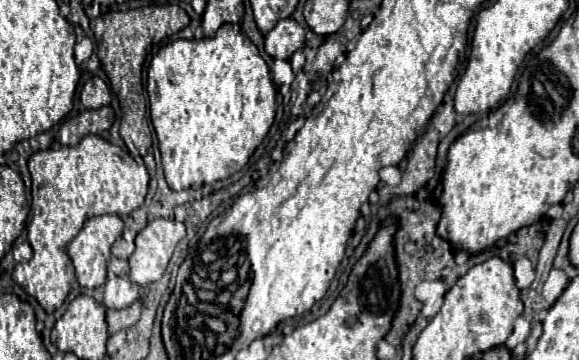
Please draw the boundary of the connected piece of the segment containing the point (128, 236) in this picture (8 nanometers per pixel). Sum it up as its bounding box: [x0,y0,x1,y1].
[112,229,136,259]

